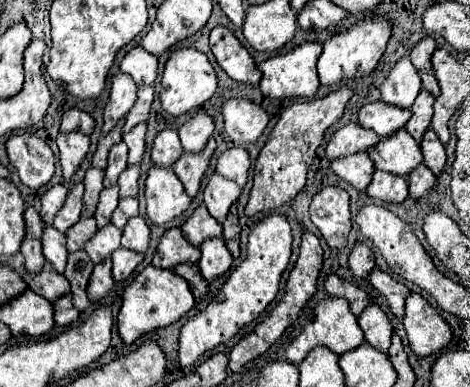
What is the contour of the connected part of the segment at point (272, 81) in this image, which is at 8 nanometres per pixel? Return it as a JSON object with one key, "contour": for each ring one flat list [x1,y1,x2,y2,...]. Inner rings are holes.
{"contour":[[300,43,298,47,294,47,292,51,284,53,284,55,274,55,266,61,262,61,258,65,258,69,262,71,262,79,260,79,260,89,266,97,272,99,282,99,282,97,314,97,316,89,320,87,318,81,318,71,316,71,316,61,322,53,322,45,320,43]]}

